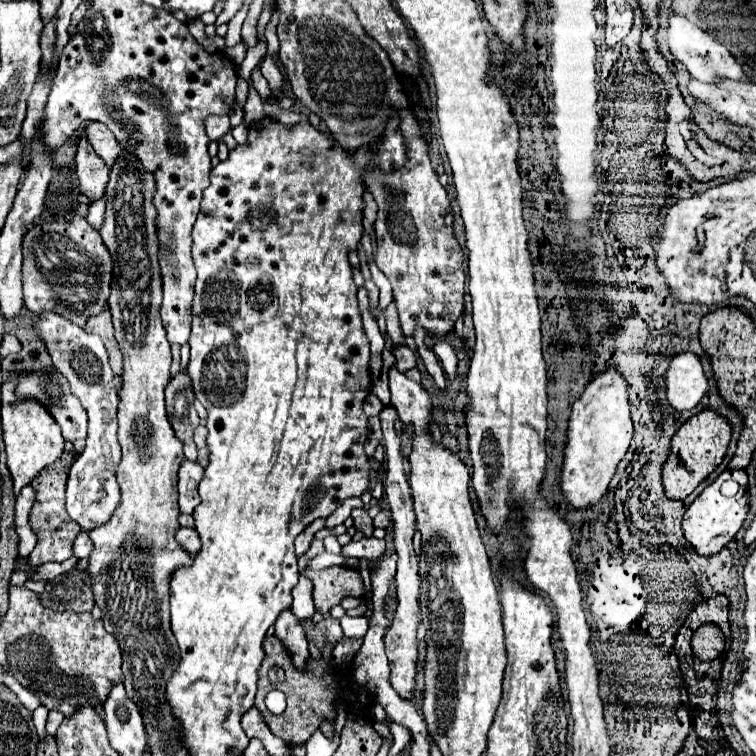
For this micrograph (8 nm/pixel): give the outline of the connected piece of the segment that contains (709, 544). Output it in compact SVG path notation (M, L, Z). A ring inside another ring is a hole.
M725 470L713 484L709 484L697 498L695 502L685 510L685 516L683 516L683 532L685 532L685 538L689 540L689 544L695 548L697 554L701 556L713 556L717 554L721 548L725 548L733 538L735 534L741 530L745 518L747 518L747 512L749 512L749 504L741 504L739 500L747 494L747 486L749 486L749 480L747 480L747 472L745 470ZM727 478L733 478L739 482L739 492L733 496L733 498L727 498L721 494L721 484L727 480Z

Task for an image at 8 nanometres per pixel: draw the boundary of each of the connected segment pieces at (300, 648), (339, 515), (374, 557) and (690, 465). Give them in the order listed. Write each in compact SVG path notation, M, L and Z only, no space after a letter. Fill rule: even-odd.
M285 610L275 622L275 636L283 642L283 646L287 646L293 666L299 672L307 672L305 668L309 668L309 658L311 658L309 644L299 618L291 610Z
M347 498L329 518L327 518L327 522L325 522L325 526L337 526L337 524L343 524L345 520L347 520L347 516L349 516L349 512L353 510L353 508L361 508L363 506L363 502L361 502L361 498Z
M363 537L359 541L351 541L350 547L345 546L345 548L343 548L343 555L357 556L357 558L367 558L369 562L377 562L377 560L385 554L385 549L385 540L375 537ZM347 550L349 550L349 552L347 552Z
M705 408L691 416L673 436L671 454L663 466L663 486L671 500L685 500L723 460L731 442L731 424L719 412Z

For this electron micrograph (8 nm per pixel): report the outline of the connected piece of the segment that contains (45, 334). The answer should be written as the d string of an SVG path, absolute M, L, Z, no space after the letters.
M39 312L35 328L45 342L53 366L69 380L71 392L79 398L81 406L89 414L89 434L87 446L77 462L71 466L67 486L65 486L65 504L69 516L83 528L93 530L99 524L105 524L113 510L119 504L119 486L115 480L115 466L121 460L121 446L117 442L117 380L111 372L107 350L99 336L87 334L75 322L55 314Z

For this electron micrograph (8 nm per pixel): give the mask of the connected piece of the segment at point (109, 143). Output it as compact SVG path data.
M87 122L85 136L87 136L87 142L93 146L93 150L107 162L107 166L111 166L121 152L121 146L115 140L115 134L105 124Z

